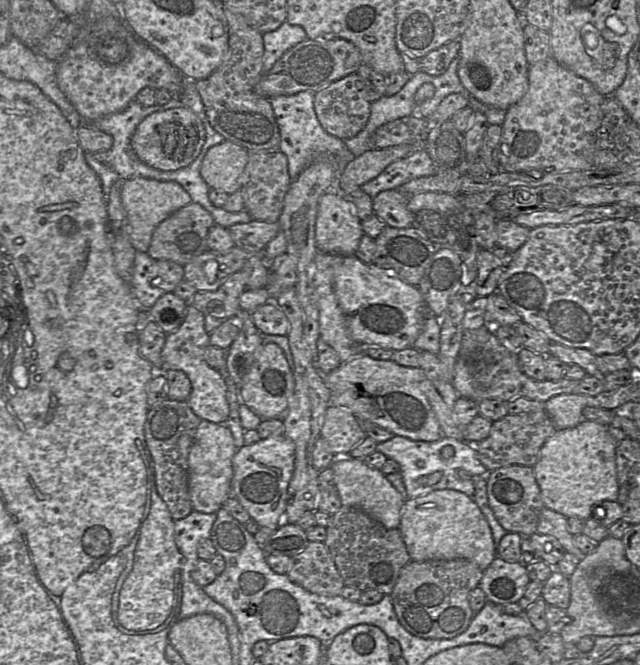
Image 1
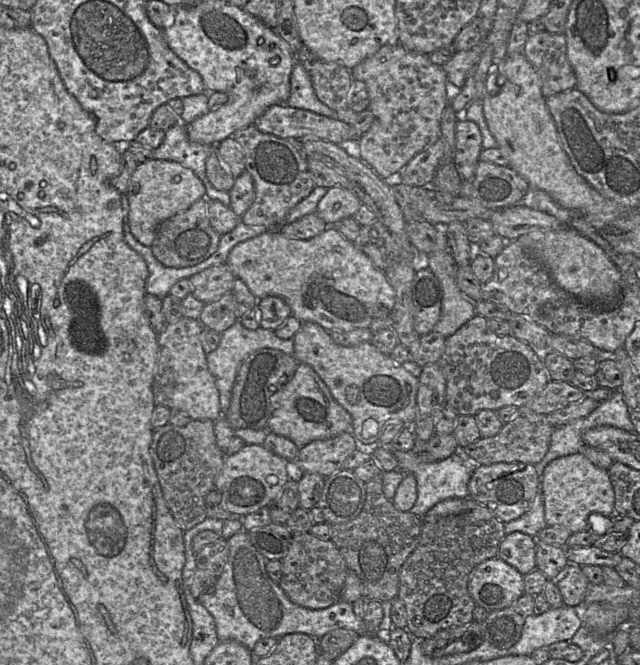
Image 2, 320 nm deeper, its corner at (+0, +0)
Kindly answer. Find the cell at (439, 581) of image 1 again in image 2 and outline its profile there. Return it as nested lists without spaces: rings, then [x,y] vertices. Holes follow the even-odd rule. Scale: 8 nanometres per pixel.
[[[469,497],[466,499],[466,508],[459,514],[425,515],[422,518],[419,543],[401,567],[398,591],[398,598],[405,606],[406,629],[413,638],[428,639],[442,630],[474,621],[476,604],[468,590],[469,575],[480,563],[498,556],[499,545],[505,535],[504,523],[487,507]]]

